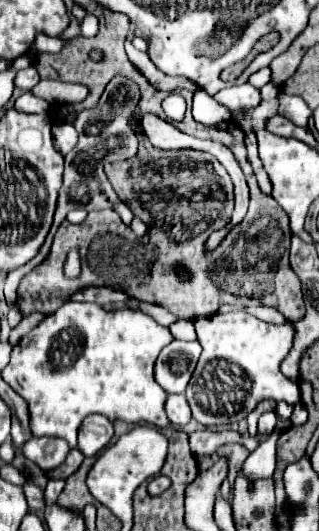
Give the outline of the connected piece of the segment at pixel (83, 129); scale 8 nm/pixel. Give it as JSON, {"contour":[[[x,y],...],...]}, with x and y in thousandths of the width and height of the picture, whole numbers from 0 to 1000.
{"contour":[[[364,141],[326,168],[301,205],[257,205],[232,228],[245,228],[245,254],[251,266],[238,273],[238,281],[207,296],[207,322],[201,322],[201,345],[188,356],[188,371],[182,371],[182,390],[176,390],[176,405],[169,405],[169,424],[138,454],[138,461],[125,465],[125,476],[157,473],[163,461],[163,446],[182,431],[182,424],[207,412],[207,401],[226,394],[226,386],[251,386],[270,397],[288,394],[361,394],[373,403],[382,418],[408,424],[417,437],[439,450],[464,439],[464,427],[433,411],[420,409],[404,388],[376,379],[364,371],[364,363],[351,360],[351,352],[339,348],[339,337],[326,330],[326,307],[332,299],[408,299],[433,288],[433,273],[439,273],[439,258],[445,250],[426,243],[426,235],[408,232],[414,217],[433,205],[433,190],[439,190],[439,168],[426,156],[414,156],[401,145]]]}

